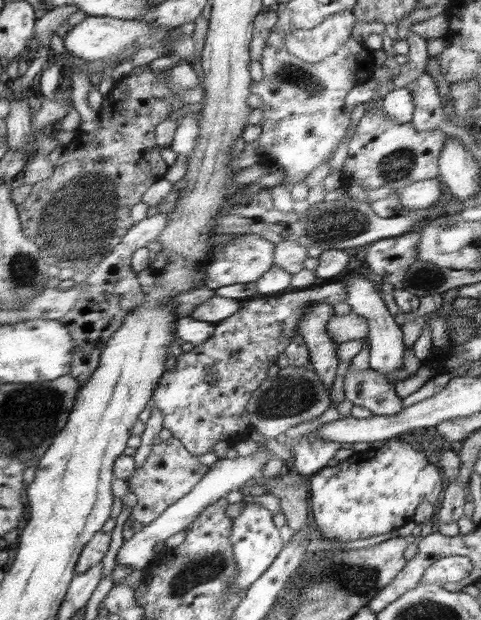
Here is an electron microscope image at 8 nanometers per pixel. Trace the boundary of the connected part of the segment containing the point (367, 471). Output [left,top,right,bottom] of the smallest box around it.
[308,439,445,542]

